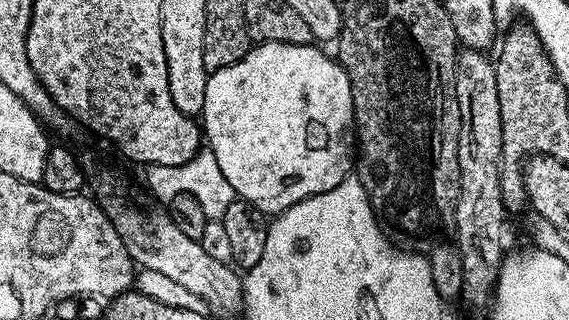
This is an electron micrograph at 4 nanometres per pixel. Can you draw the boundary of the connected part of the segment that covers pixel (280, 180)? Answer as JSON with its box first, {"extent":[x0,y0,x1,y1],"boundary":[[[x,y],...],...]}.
{"extent":[202,42,356,216],"boundary":[[[261,42],[253,45],[248,54],[242,56],[237,63],[230,64],[229,67],[224,67],[220,71],[209,73],[208,76],[206,104],[202,115],[202,134],[206,139],[207,149],[211,150],[217,158],[218,167],[226,176],[226,180],[233,185],[235,197],[254,204],[269,216],[281,214],[283,210],[289,210],[294,204],[315,194],[330,192],[330,188],[334,188],[342,179],[349,177],[354,166],[354,123],[356,117],[354,116],[350,80],[339,61],[335,57],[327,58],[319,48],[321,49],[316,44],[299,46],[289,42]]]}

